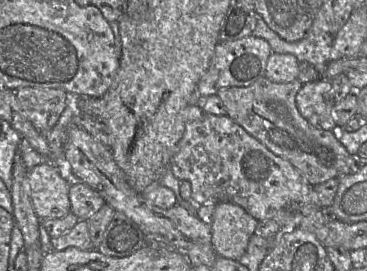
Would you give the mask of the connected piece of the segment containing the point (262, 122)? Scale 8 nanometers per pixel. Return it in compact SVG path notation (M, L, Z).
M264 75L249 86L222 88L217 92L217 95L223 101L229 118L261 142L273 154L288 160L310 185L318 185L329 179L351 174L351 155L339 141L338 131L315 128L300 114L296 105L296 95L302 86L303 83L298 78L288 83L276 83Z

